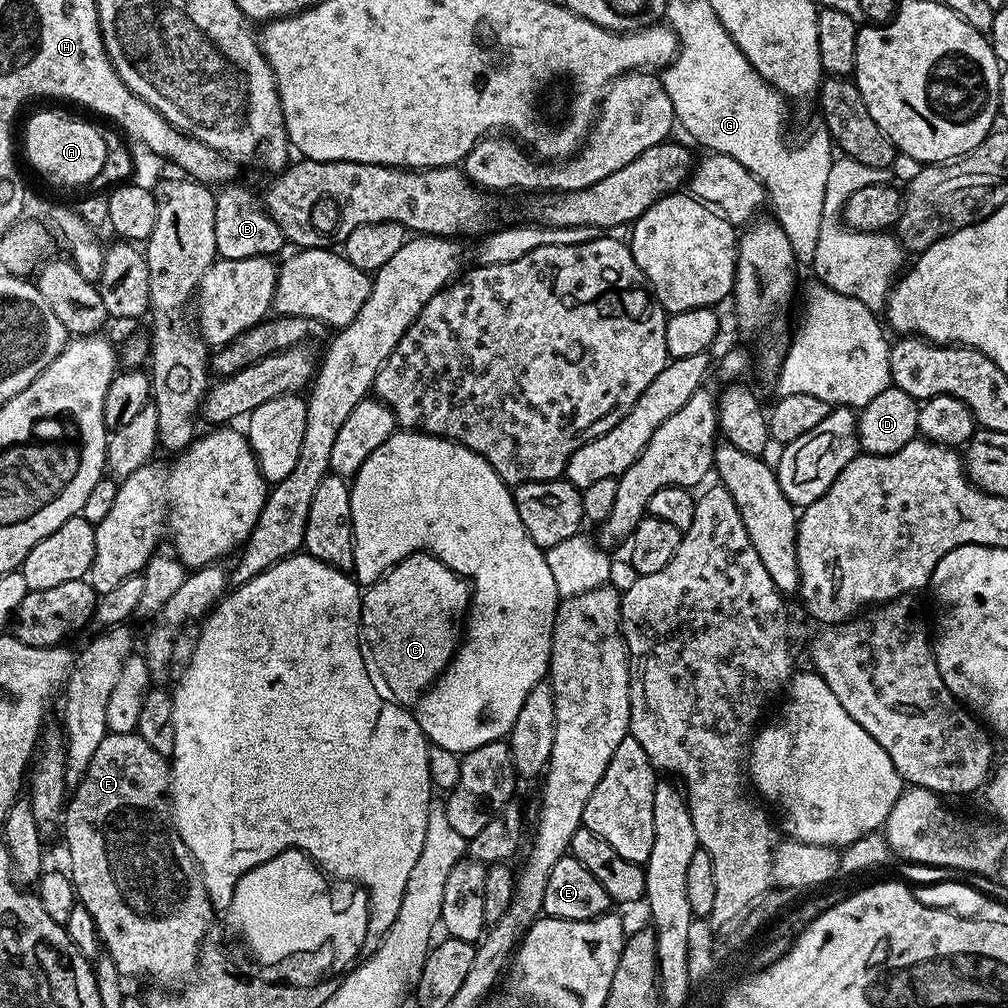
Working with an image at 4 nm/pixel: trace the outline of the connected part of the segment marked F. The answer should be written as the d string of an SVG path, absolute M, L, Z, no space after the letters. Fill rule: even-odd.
M109 732L106 738L102 738L98 750L94 750L94 758L90 758L90 766L86 766L86 774L74 785L62 819L62 835L64 834L64 844L68 847L66 871L72 877L78 903L86 906L86 910L90 912L90 918L94 920L103 951L114 962L121 977L137 976L140 980L152 979L156 983L153 985L156 986L179 985L197 971L200 946L209 935L208 927L211 926L212 915L214 915L212 903L206 894L204 880L200 877L199 868L196 867L196 859L192 857L186 842L182 842L176 829L176 823L172 817L171 786L172 770L169 761L162 754L158 754L158 750L152 749L146 742L146 738L142 738L136 732Z

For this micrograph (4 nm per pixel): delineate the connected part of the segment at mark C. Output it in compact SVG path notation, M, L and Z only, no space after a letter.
M428 552L402 558L386 575L363 589L362 636L371 661L384 674L387 691L398 704L415 705L447 670L462 645L469 616L469 581Z

